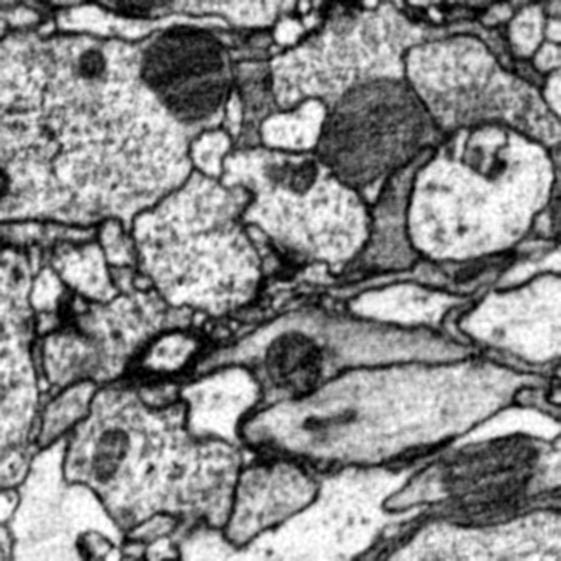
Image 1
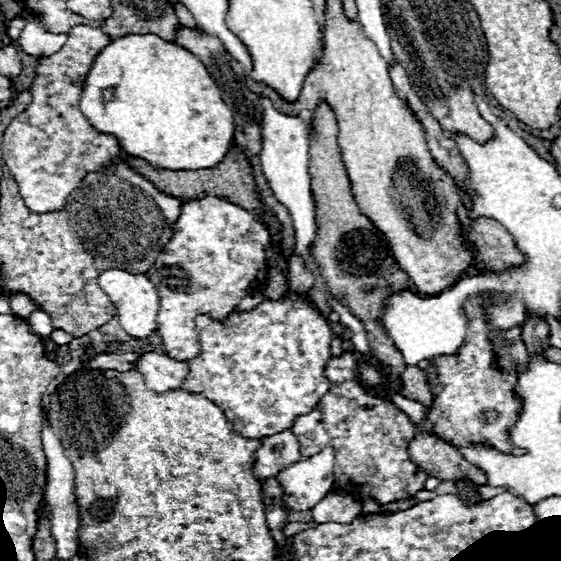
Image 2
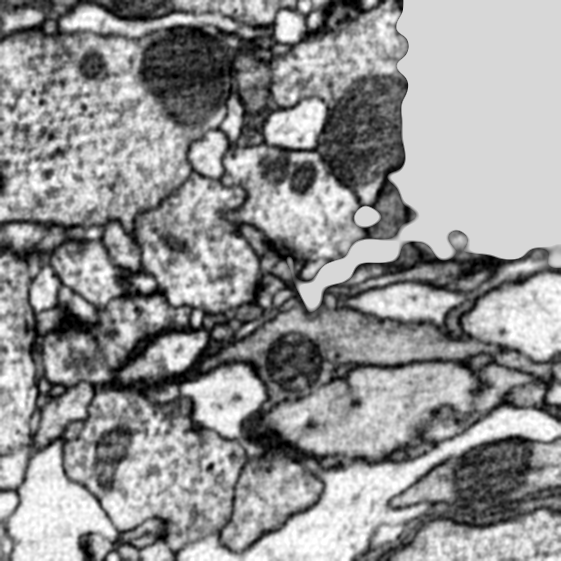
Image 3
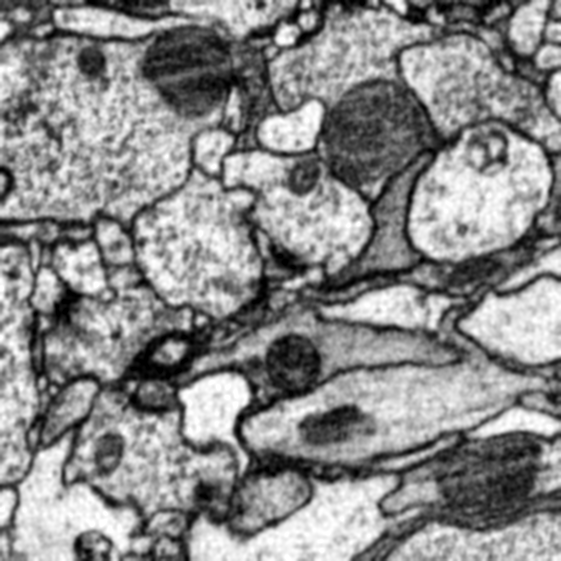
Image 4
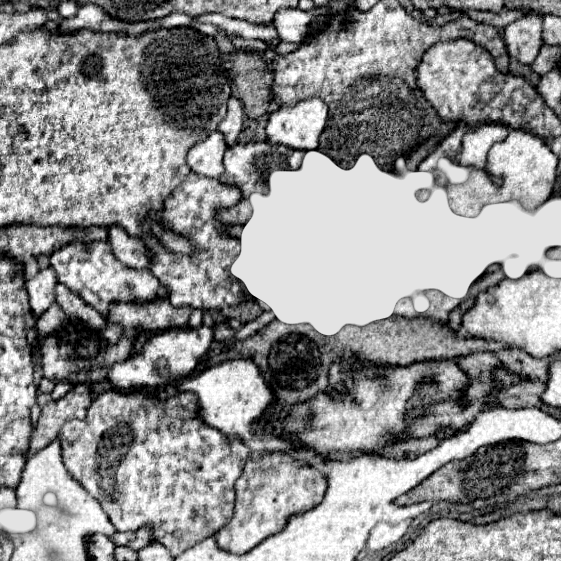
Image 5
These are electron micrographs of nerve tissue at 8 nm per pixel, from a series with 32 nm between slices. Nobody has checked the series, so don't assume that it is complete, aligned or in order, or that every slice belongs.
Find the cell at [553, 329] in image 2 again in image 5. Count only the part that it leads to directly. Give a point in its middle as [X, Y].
[154, 557]

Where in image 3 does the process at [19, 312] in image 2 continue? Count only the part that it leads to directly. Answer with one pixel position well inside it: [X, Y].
[316, 20]

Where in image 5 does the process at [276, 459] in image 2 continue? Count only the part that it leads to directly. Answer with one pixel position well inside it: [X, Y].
[132, 251]

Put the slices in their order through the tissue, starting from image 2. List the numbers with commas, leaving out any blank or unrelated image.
2, 4, 1, 3, 5

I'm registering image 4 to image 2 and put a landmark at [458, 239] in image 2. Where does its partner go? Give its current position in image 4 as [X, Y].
[286, 463]

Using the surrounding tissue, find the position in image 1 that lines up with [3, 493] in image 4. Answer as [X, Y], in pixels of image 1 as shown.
[3, 493]

